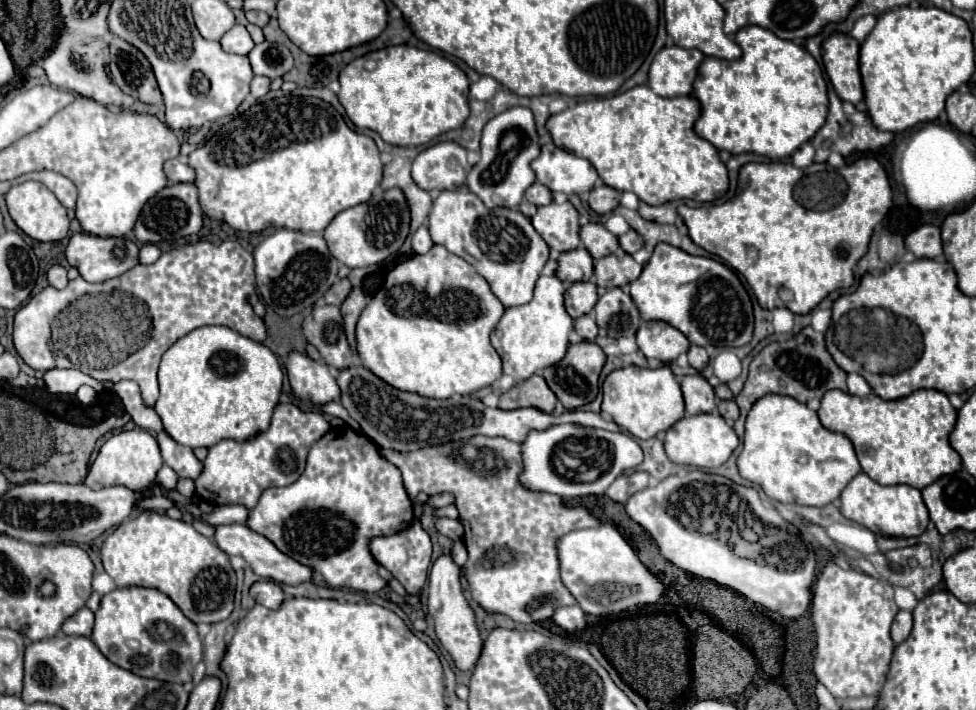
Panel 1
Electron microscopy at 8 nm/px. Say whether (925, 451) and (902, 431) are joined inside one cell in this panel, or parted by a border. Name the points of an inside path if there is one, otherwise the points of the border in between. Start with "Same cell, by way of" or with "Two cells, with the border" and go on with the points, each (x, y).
Same cell, by way of (915, 441)

